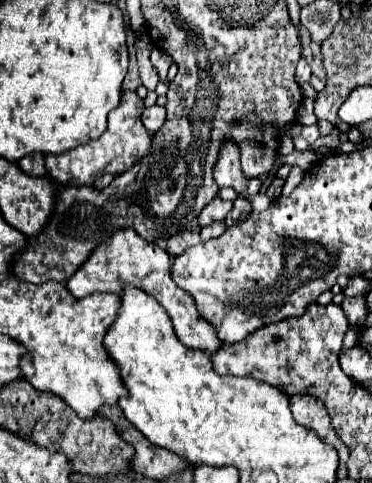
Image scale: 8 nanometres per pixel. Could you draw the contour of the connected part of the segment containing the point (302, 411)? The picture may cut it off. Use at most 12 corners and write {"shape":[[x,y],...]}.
{"shape":[[311,395],[291,397],[299,425],[309,427],[323,443],[337,449],[339,461],[349,461],[349,449],[329,425],[323,403]]}

